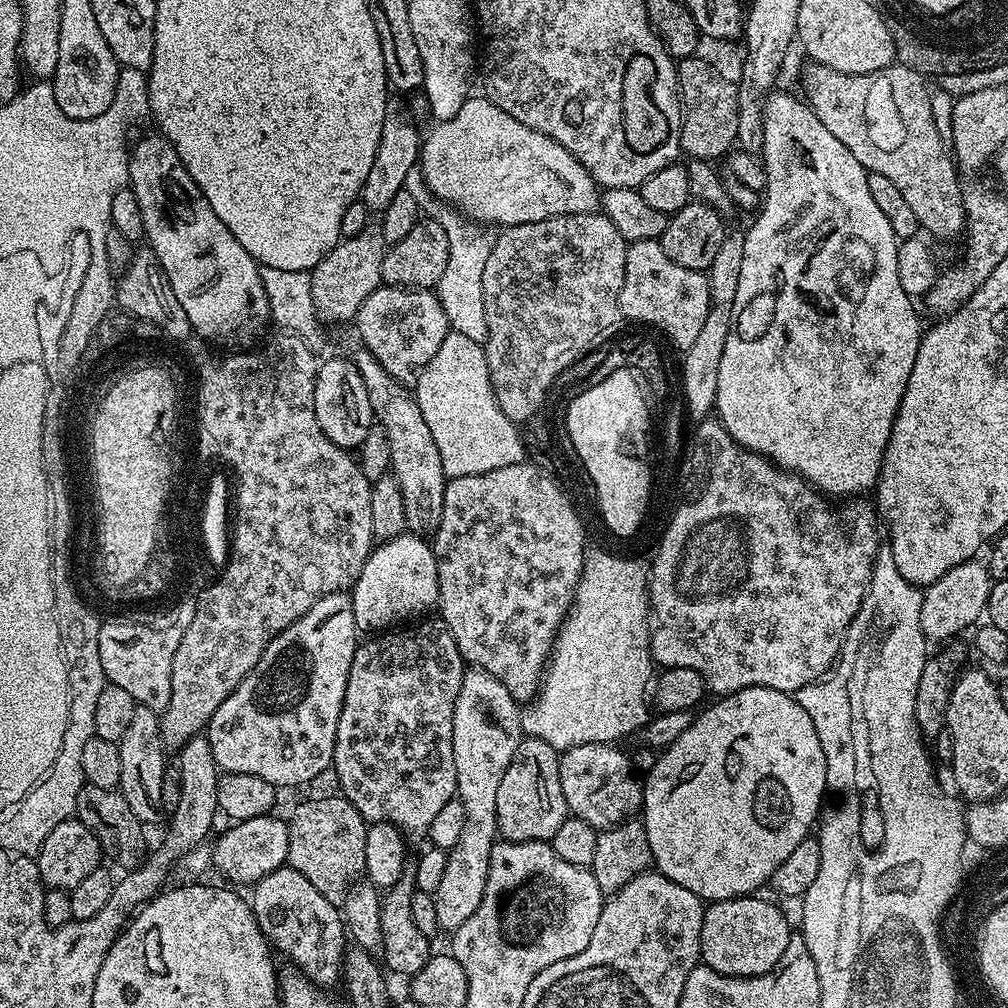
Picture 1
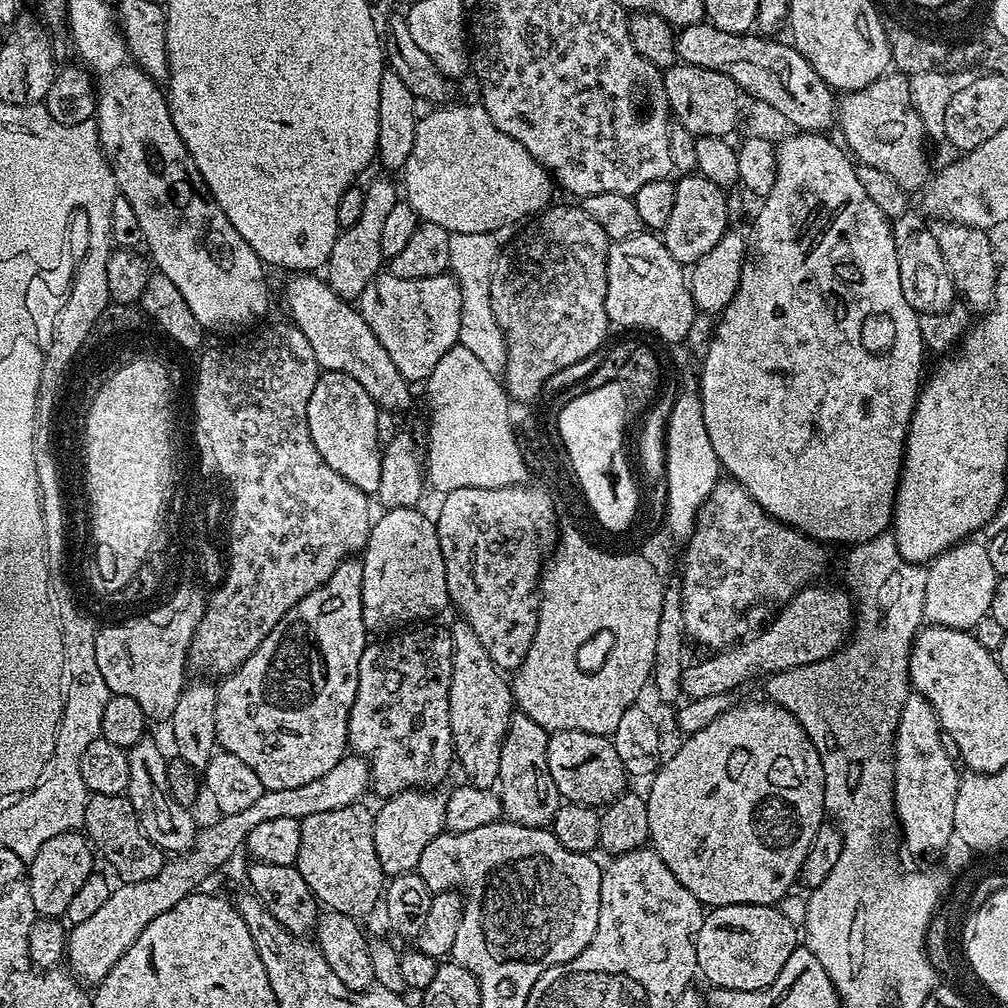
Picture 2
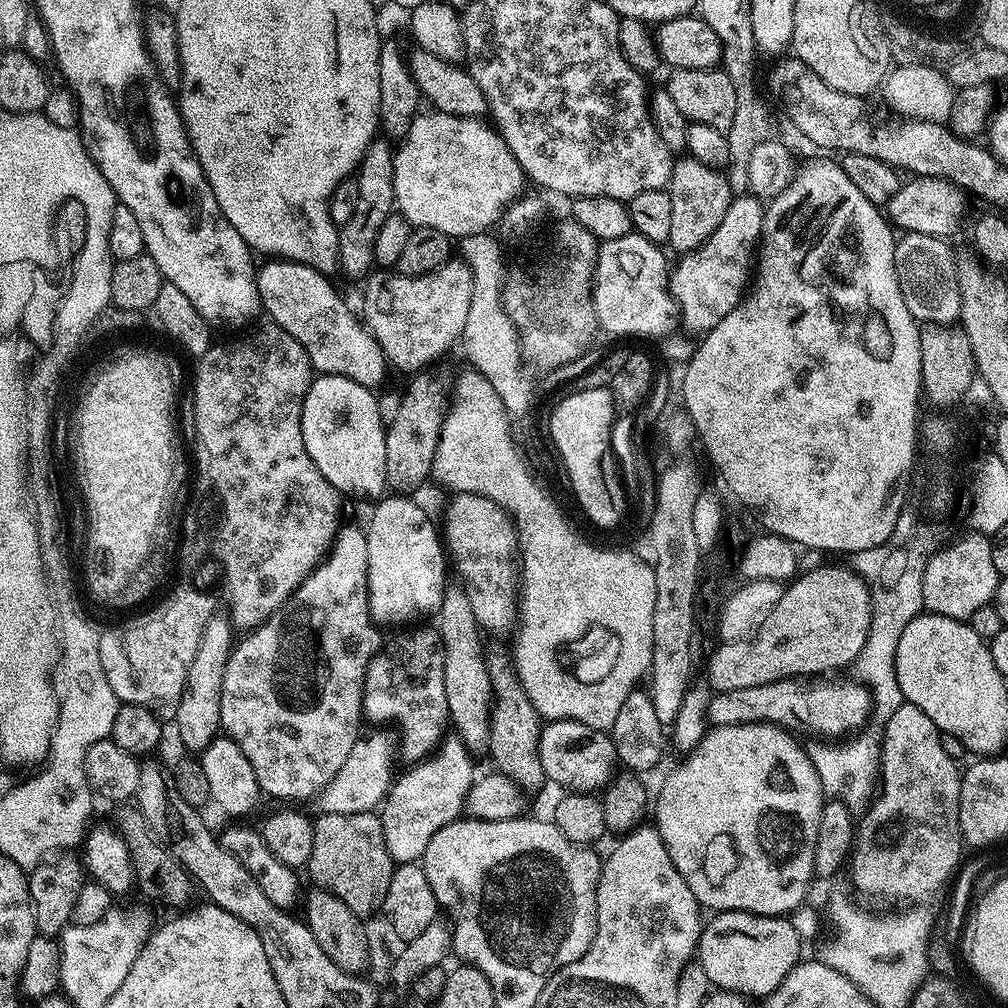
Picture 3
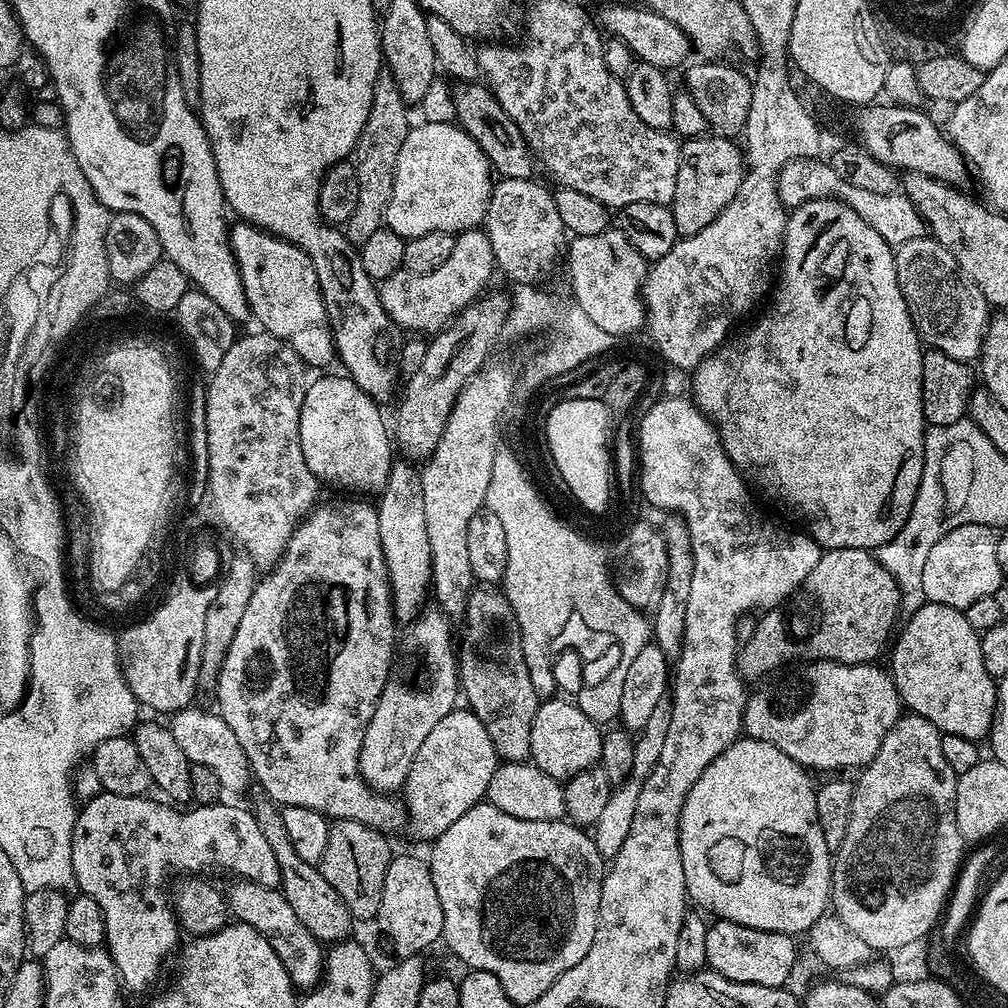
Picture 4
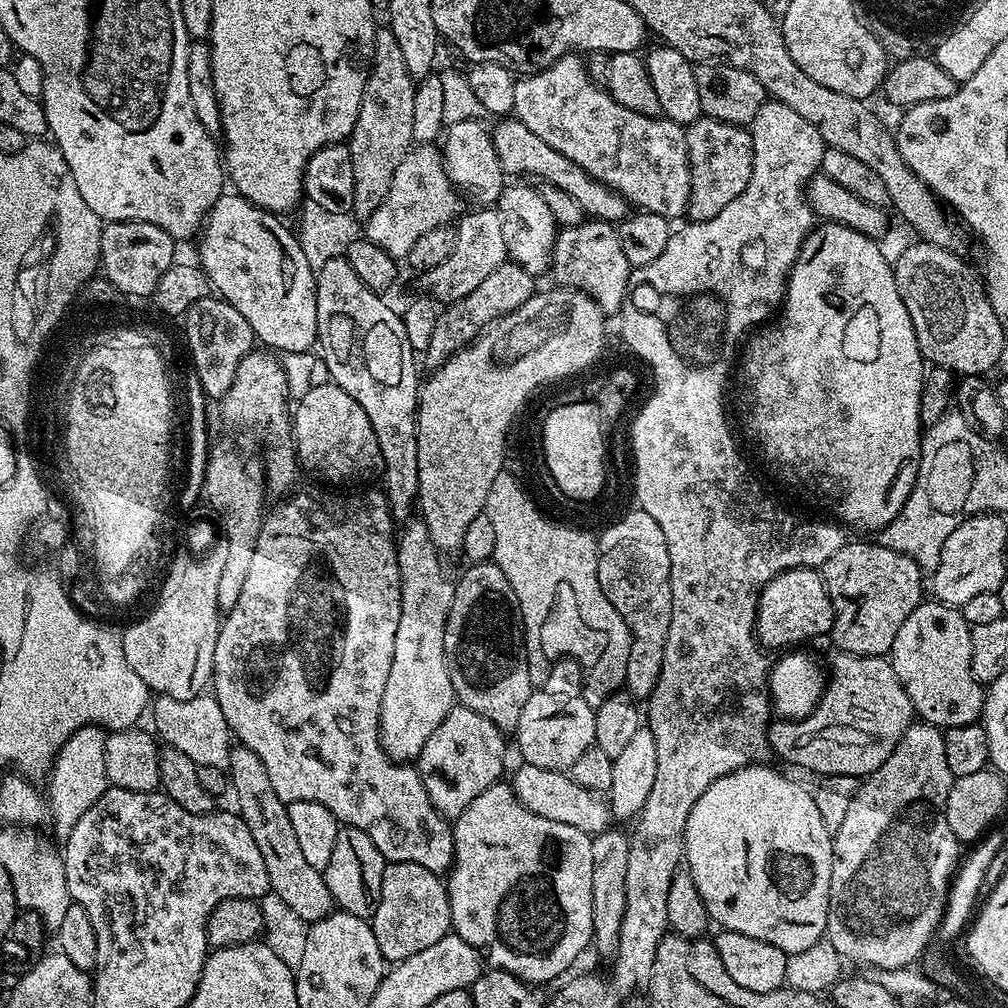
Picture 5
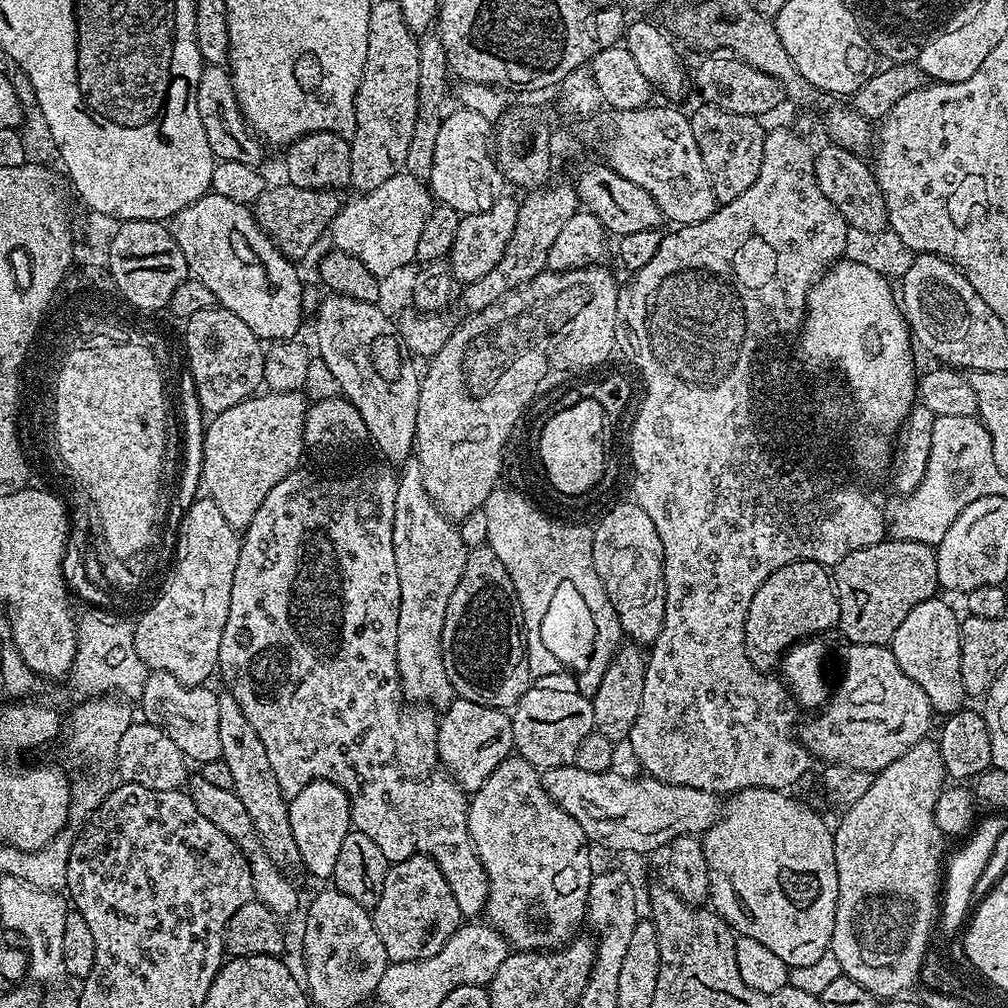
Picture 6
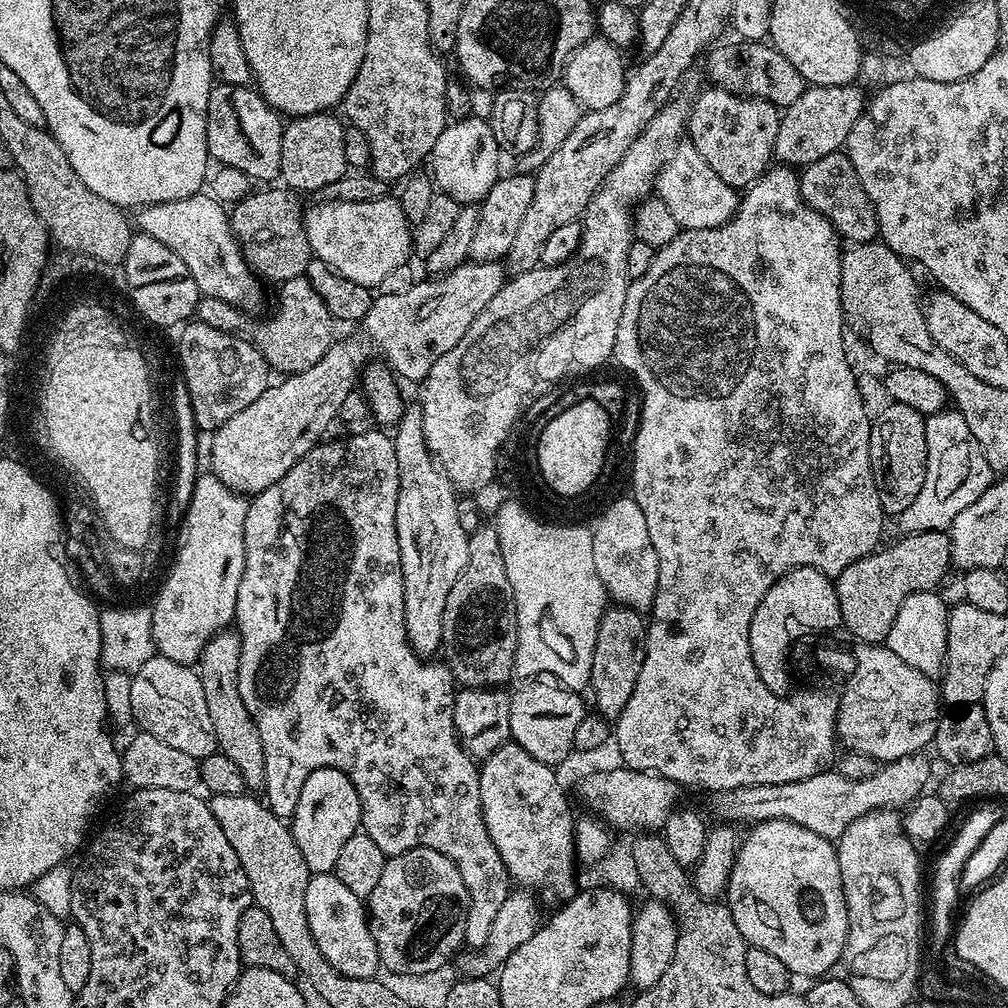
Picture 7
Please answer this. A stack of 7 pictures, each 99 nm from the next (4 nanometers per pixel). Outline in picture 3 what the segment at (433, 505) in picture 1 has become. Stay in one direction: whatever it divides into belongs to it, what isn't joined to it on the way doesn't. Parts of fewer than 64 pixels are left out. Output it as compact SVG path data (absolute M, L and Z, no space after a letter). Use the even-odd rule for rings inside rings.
M272 258L260 264L256 285L267 319L277 324L290 338L302 342L302 350L310 358L313 369L323 375L340 375L362 386L376 390L381 387L390 365L384 359L380 344L367 327L340 301L329 277L323 276L308 264Z

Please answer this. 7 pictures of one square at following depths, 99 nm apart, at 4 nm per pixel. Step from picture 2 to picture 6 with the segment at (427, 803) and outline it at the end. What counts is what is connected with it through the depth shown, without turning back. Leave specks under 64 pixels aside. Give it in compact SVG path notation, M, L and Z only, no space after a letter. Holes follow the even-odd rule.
M453 699L443 709L438 727L434 732L434 752L439 763L450 773L453 780L471 794L479 790L482 782L498 770L500 763L513 755L512 717L503 708L482 706L478 702Z

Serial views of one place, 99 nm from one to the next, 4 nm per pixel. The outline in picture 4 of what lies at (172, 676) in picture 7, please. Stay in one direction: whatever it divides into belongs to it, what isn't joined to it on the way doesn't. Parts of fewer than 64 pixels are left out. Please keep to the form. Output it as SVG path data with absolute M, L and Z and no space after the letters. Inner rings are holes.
M189 706L180 712L171 713L170 720L174 739L181 746L186 758L192 764L201 764L209 770L214 770L225 793L244 792L248 788L248 783L253 783L254 777L246 758L246 750L242 750L238 738L234 738L234 730L226 726L219 714L215 711L199 712L196 706Z

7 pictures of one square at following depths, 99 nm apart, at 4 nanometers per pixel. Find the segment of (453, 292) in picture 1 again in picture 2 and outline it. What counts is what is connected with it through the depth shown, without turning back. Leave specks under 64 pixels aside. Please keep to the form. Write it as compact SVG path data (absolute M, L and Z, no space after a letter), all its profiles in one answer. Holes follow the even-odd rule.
M452 233L450 238L449 271L459 283L462 294L462 322L459 328L458 342L468 350L473 351L482 361L482 366L491 373L503 373L506 362L505 338L501 328L494 318L493 307L490 306L490 282L492 281L493 267L499 256L500 241L495 233L482 234Z

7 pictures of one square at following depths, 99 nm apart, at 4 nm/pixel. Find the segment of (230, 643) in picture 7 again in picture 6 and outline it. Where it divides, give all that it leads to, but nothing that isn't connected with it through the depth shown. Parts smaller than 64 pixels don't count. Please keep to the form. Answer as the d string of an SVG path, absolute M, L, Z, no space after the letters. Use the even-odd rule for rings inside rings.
M226 690L218 695L218 739L222 742L220 759L226 762L230 770L234 786L232 792L246 806L266 854L281 870L297 867L300 864L298 845L294 842L294 830L290 830L290 814L288 801L284 799L278 786L278 778L270 767L270 758L266 754L266 746L262 746L262 738L250 726L246 714L242 714L242 706Z

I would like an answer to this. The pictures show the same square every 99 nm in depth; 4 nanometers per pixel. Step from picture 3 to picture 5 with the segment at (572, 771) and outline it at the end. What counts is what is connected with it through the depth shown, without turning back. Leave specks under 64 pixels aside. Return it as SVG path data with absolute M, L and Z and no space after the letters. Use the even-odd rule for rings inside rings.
M533 691L522 710L522 718L518 718L518 726L514 730L514 737L516 736L516 744L520 747L521 757L519 759L525 764L542 766L546 770L568 772L574 766L574 762L578 762L579 756L586 754L586 750L595 745L594 718L596 714L594 708L588 705L580 694L571 696L568 692L548 691Z

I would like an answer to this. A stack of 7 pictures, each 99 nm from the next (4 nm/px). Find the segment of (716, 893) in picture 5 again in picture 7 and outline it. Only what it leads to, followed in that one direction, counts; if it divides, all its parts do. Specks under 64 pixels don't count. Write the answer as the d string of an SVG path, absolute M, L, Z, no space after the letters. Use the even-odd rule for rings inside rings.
M761 820L753 823L749 828L752 829L749 830L748 837L745 835L740 841L740 848L736 851L736 865L733 866L728 879L726 903L729 914L734 918L734 926L738 926L745 944L767 950L769 954L774 954L782 962L786 962L786 966L793 977L823 977L830 970L830 966L834 966L835 963L842 960L846 938L848 937L848 911L846 910L846 898L842 886L842 874L838 866L836 844L831 840L822 838L822 834L814 834L814 830L806 830L806 826L798 826L789 820Z

